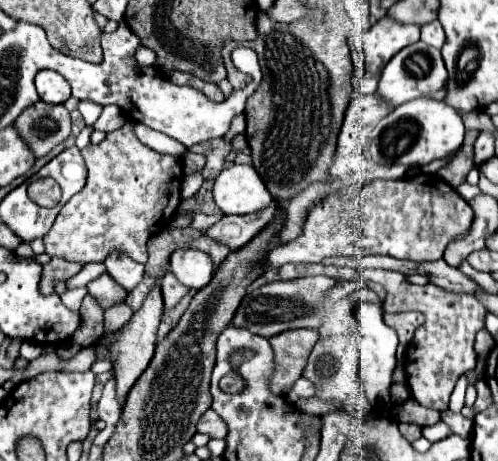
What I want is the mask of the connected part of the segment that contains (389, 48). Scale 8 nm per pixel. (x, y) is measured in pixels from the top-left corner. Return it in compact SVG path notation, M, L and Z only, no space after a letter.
M383 16L375 26L371 26L363 36L363 52L365 52L365 78L361 86L361 94L373 94L377 90L381 68L397 54L401 48L419 40L419 26L415 24L399 24L389 16Z

